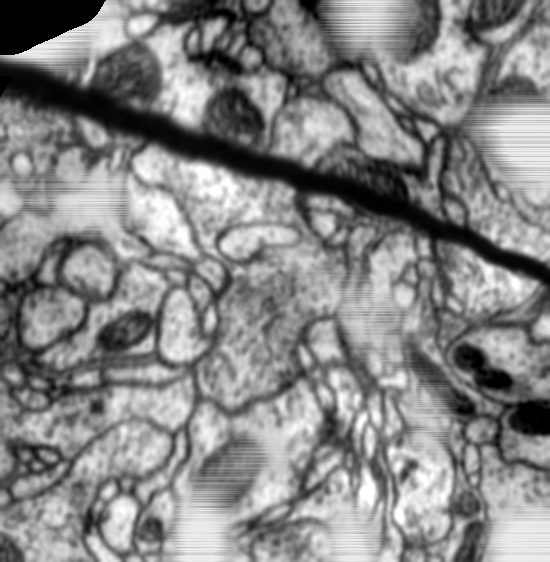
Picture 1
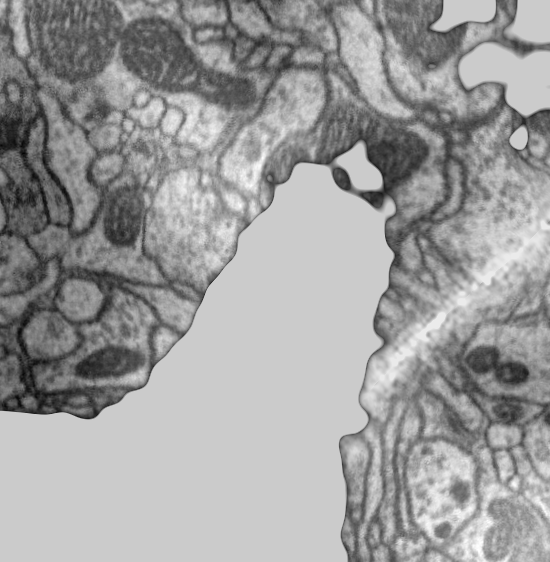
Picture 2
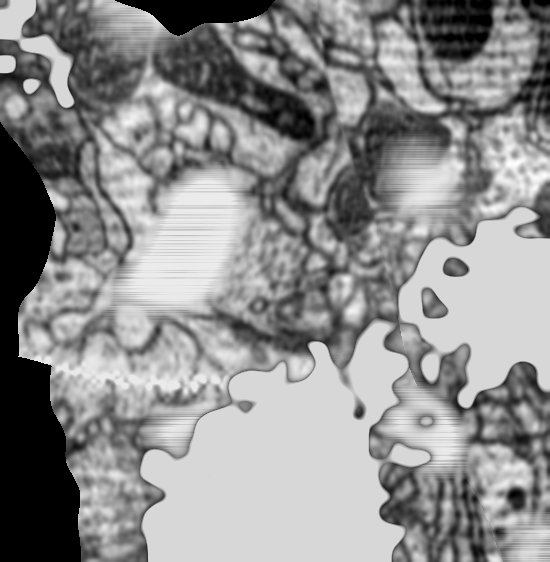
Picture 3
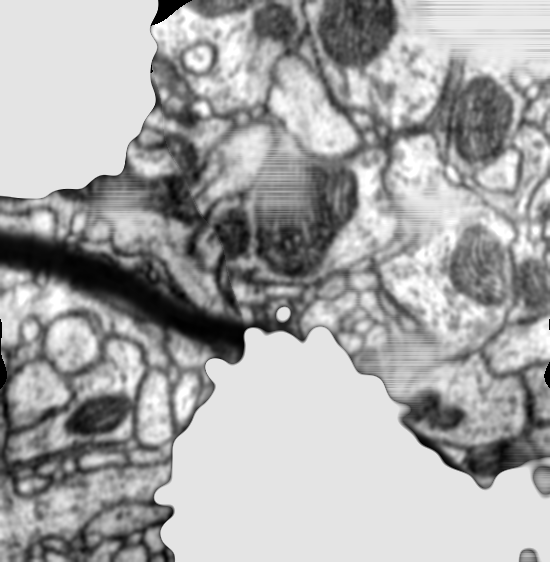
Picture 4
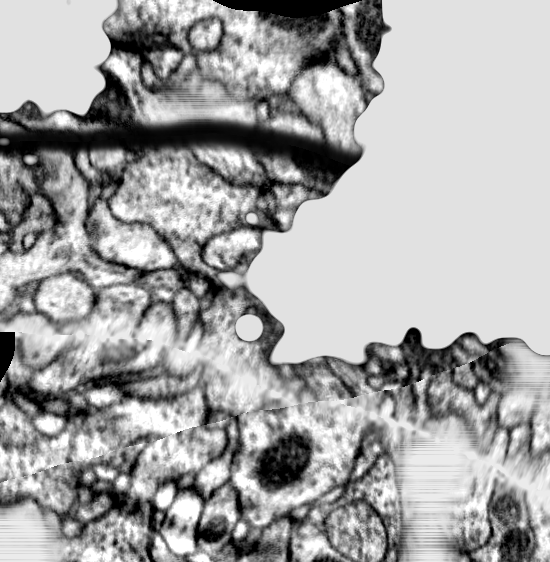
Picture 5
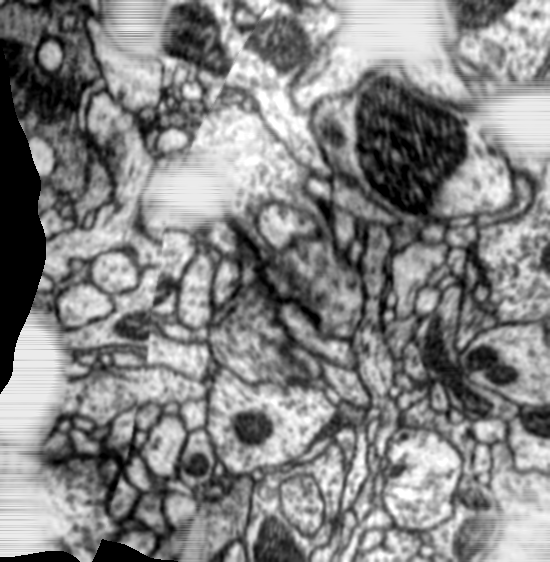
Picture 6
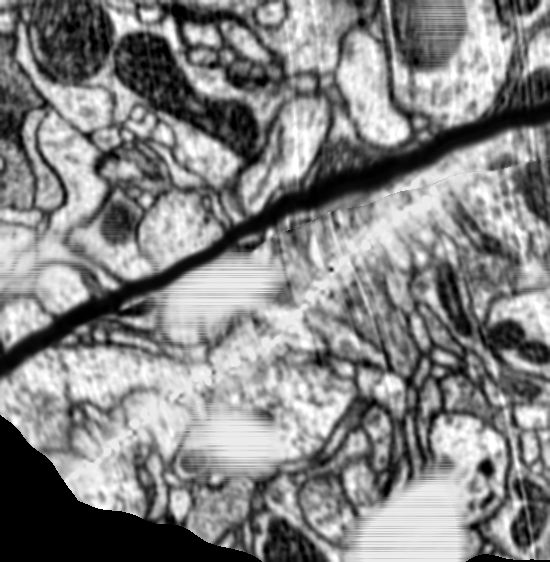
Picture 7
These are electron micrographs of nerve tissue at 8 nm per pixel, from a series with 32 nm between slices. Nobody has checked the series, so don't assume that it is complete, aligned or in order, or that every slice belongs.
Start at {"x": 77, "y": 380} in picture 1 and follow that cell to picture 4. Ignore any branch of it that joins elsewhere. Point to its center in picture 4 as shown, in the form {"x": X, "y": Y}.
{"x": 94, "y": 459}

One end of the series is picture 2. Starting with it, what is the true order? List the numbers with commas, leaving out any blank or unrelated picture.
2, 3, 7, 4, 6, 5, 1

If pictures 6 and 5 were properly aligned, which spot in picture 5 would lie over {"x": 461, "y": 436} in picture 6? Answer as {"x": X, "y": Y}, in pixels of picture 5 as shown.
{"x": 483, "y": 422}

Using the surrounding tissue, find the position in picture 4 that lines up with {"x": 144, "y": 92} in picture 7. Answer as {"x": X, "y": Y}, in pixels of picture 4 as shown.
{"x": 85, "y": 196}

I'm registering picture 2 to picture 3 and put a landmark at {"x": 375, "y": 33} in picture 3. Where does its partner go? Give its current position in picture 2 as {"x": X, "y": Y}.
{"x": 338, "y": 27}

